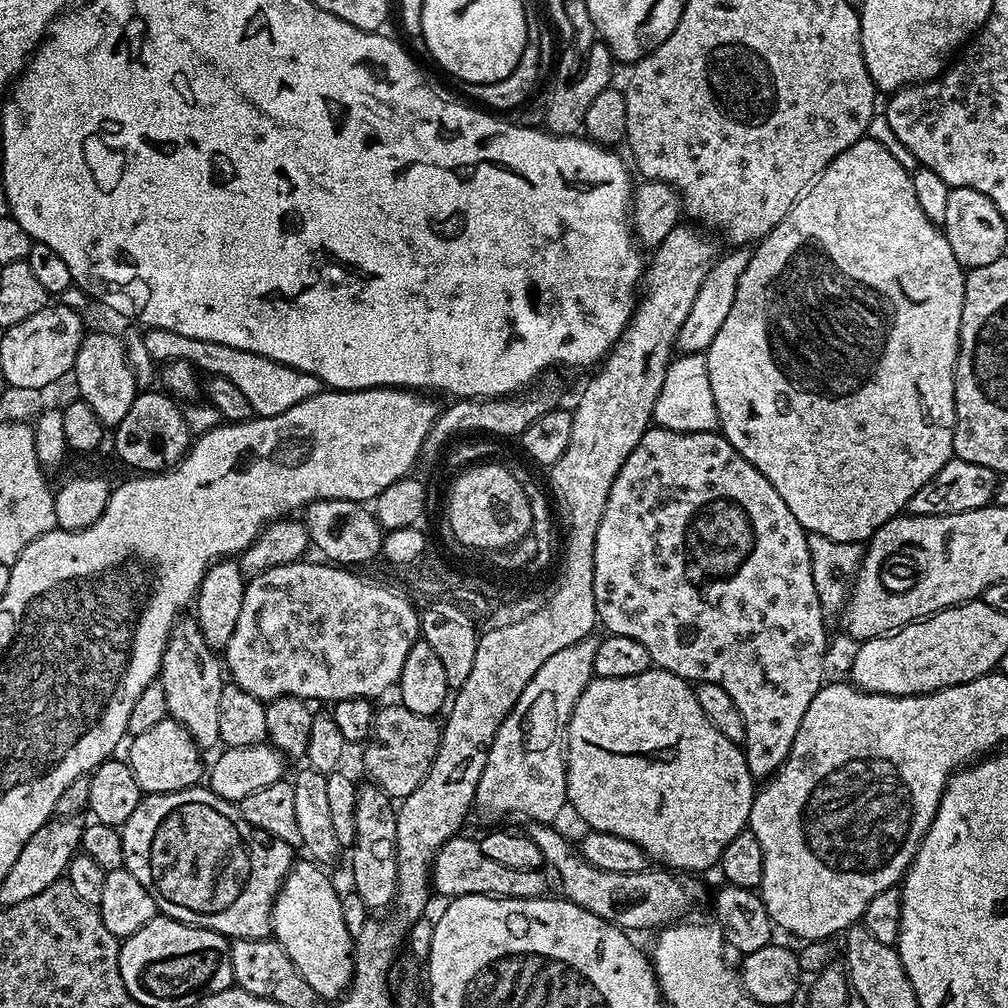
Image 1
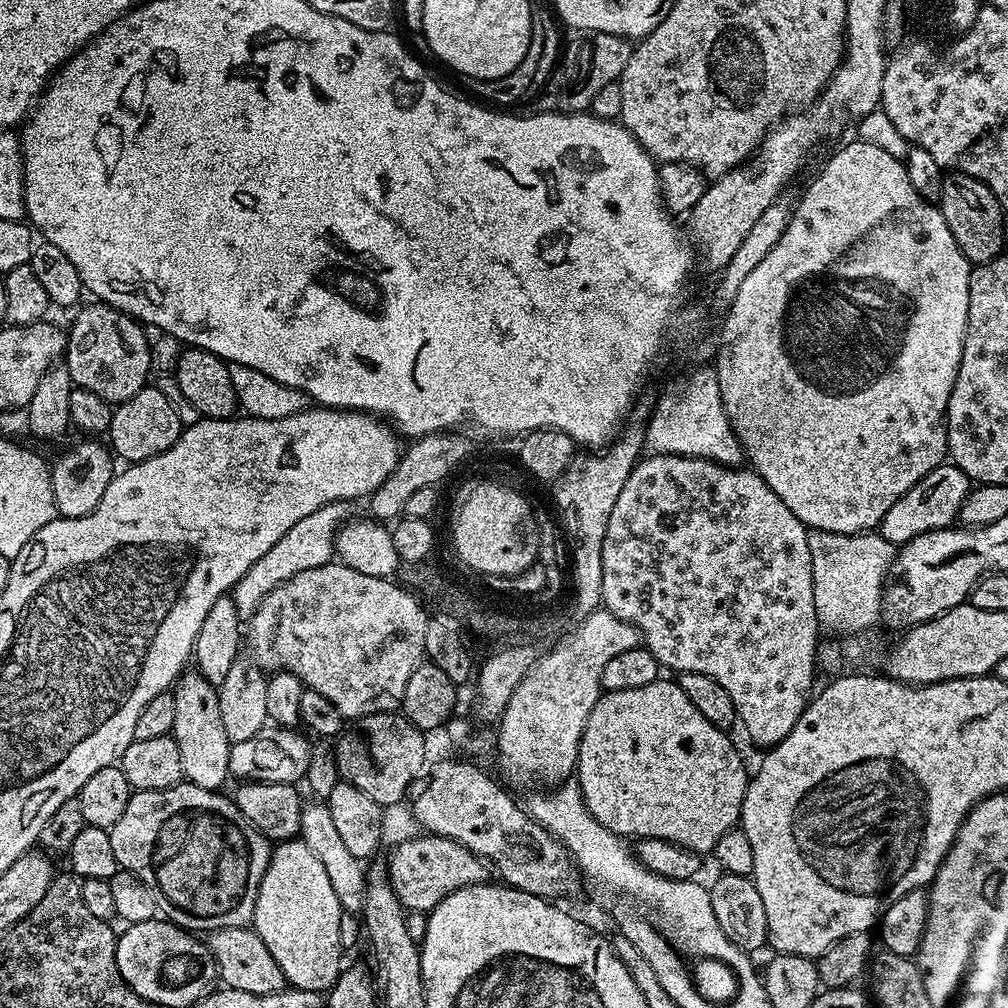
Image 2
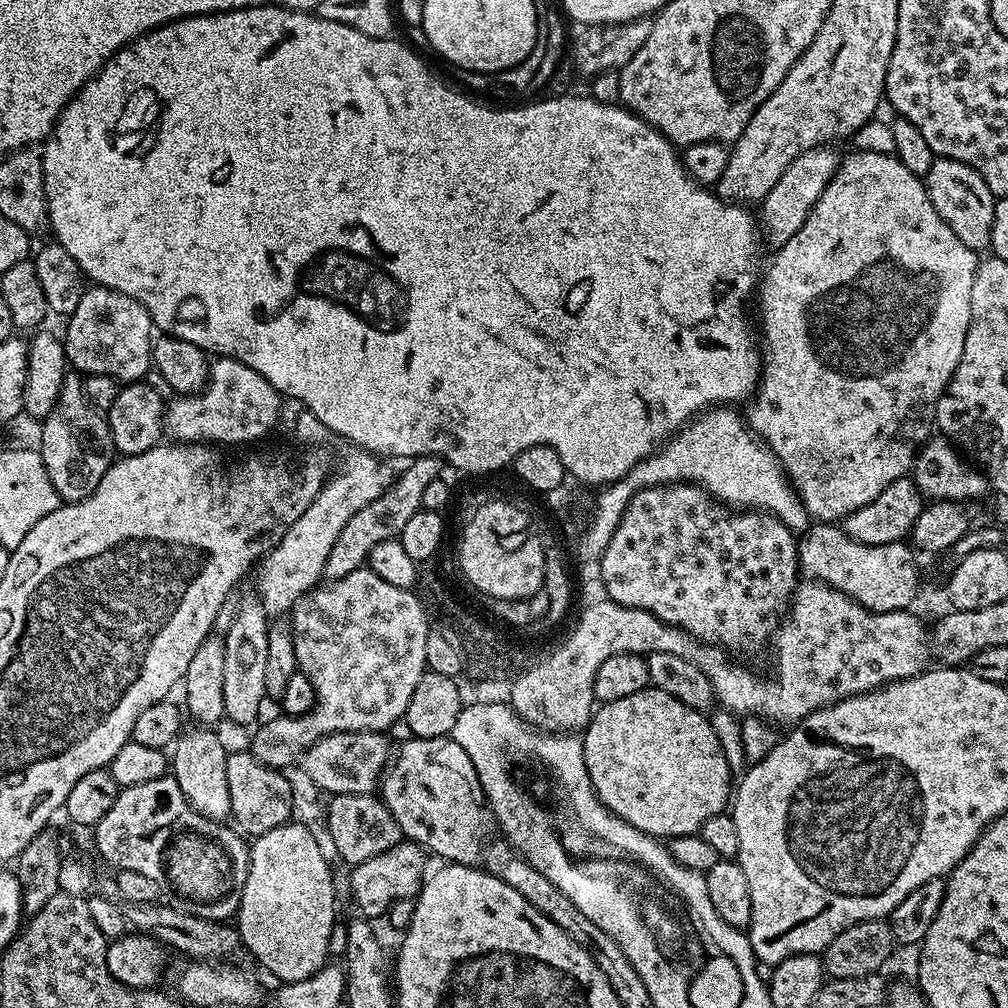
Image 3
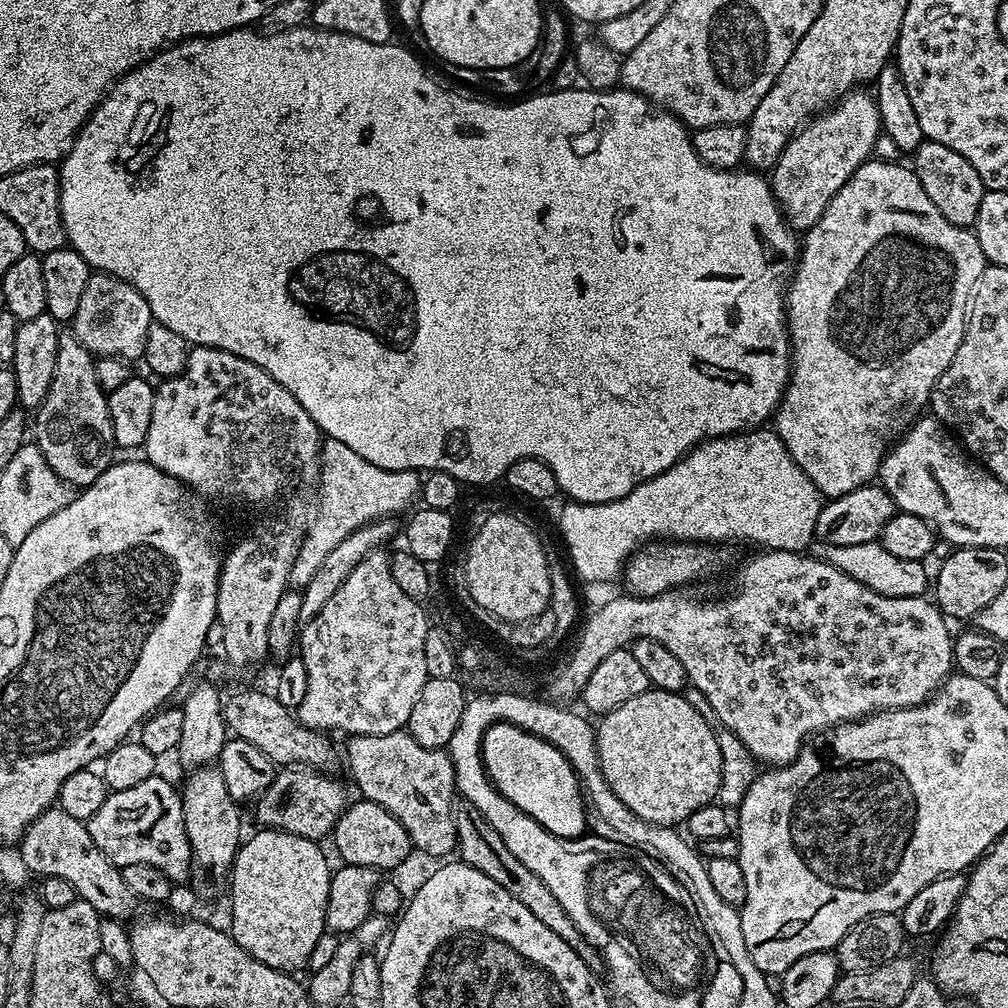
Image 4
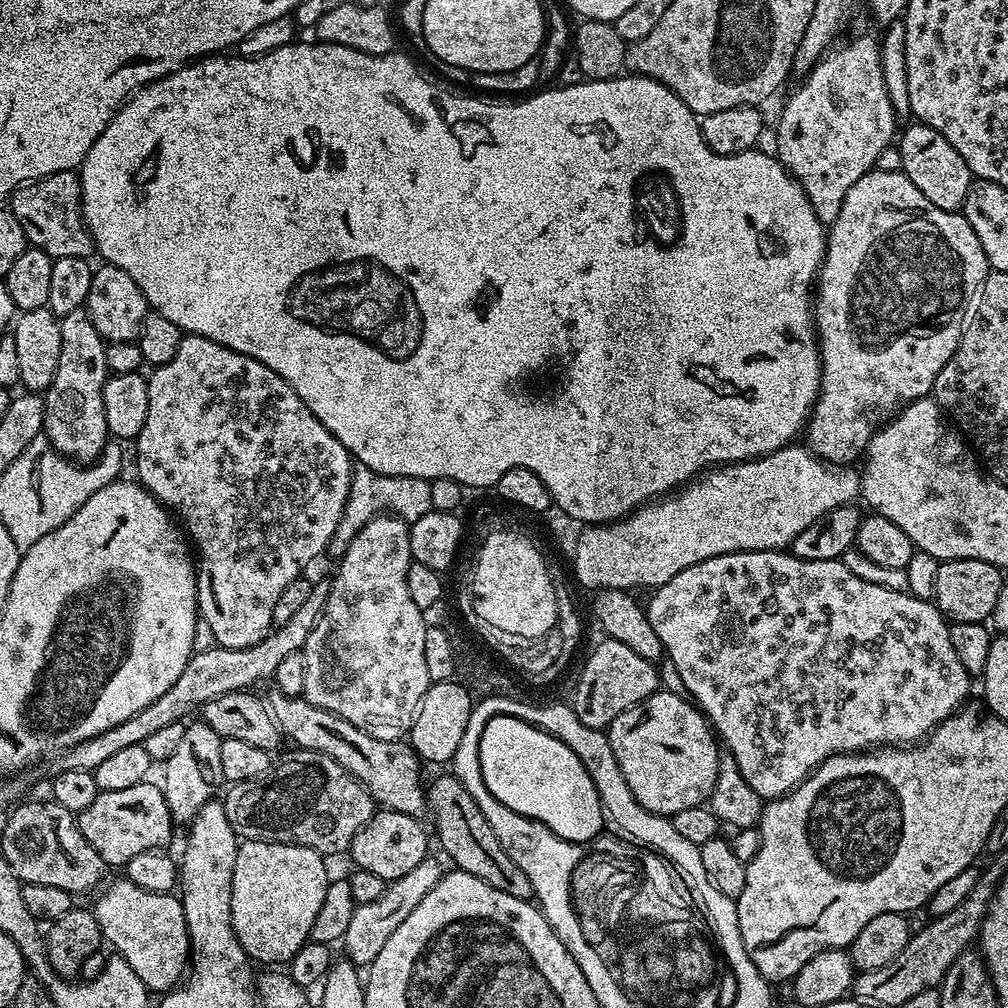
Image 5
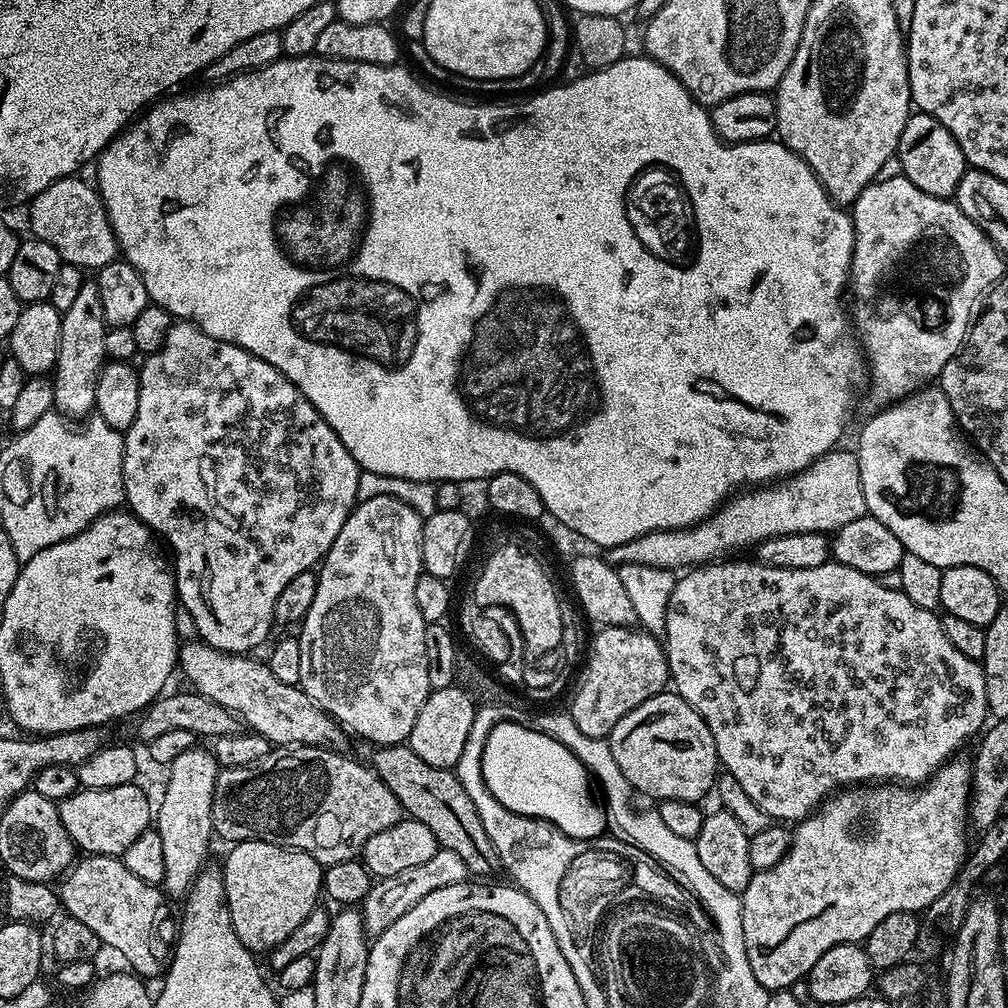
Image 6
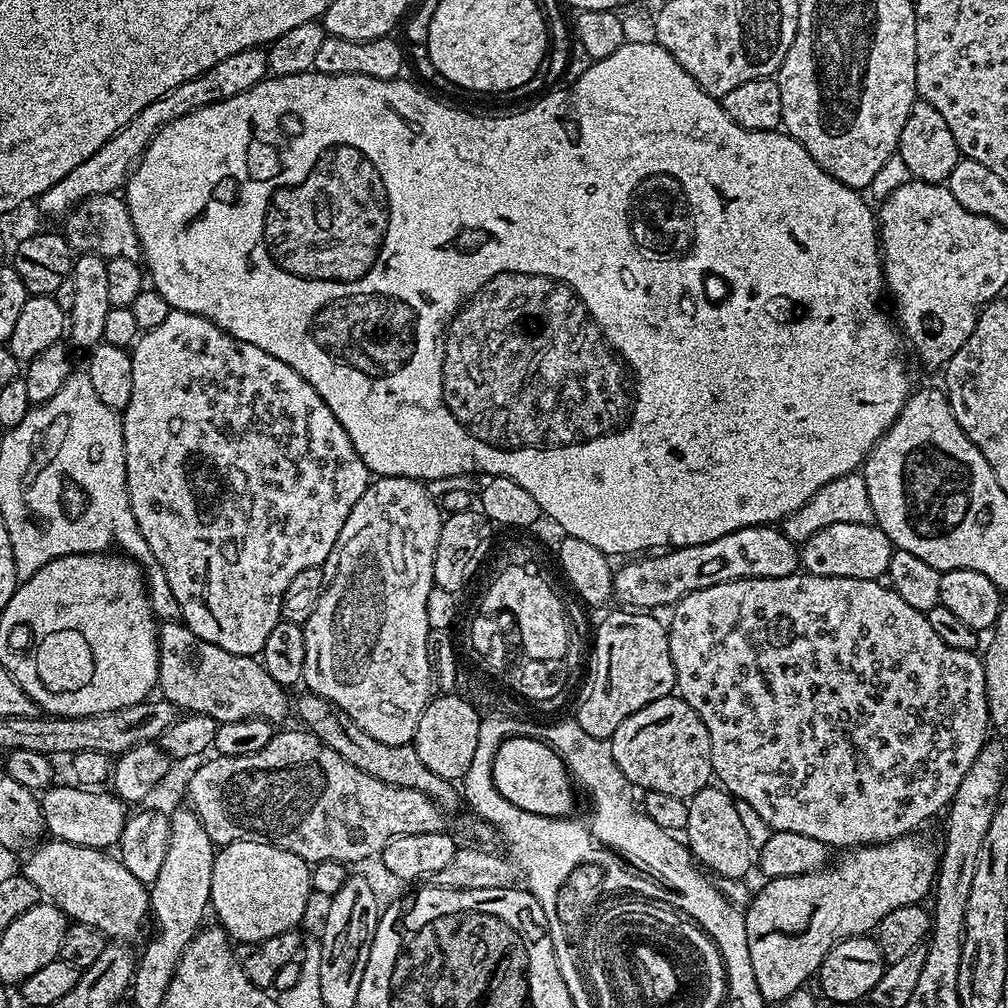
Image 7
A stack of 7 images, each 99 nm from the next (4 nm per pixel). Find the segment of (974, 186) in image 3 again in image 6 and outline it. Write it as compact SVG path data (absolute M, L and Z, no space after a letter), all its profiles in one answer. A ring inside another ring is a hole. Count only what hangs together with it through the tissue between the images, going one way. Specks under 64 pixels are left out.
M919 110L913 111L902 130L896 155L900 158L902 175L914 182L918 190L931 196L955 197L958 182L962 182L962 174L966 171L966 161L958 142L954 142L954 134L950 134L938 118Z

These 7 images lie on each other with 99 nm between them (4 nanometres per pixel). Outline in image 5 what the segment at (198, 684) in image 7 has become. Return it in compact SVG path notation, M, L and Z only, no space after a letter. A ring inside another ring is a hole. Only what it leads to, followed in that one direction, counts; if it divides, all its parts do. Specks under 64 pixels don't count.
M273 691L271 695L272 697L267 697L267 707L270 709L272 717L276 719L276 724L281 733L287 739L289 736L297 744L295 746L297 749L321 752L330 758L334 758L334 762L338 762L338 766L346 769L372 795L377 805L383 806L389 812L401 812L402 814L419 817L421 815L420 811L422 813L425 811L426 790L423 784L422 786L420 784L420 767L422 766L419 757L412 749L411 743L404 740L374 738L370 734L366 734L366 730L358 730L358 726L346 722L341 716L335 716L333 712L322 710L299 696L284 696L277 691Z

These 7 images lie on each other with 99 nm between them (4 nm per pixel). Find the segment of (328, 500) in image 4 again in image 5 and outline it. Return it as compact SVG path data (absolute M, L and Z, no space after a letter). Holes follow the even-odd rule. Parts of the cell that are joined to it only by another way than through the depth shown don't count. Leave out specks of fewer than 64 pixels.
M358 464L353 467L350 494L347 495L346 506L343 508L342 518L331 536L327 555L333 558L344 556L350 542L357 536L362 526L373 517L383 514L399 516L405 523L411 524L418 518L432 511L430 486L431 481L414 478L413 475L382 475L370 470L369 467Z

